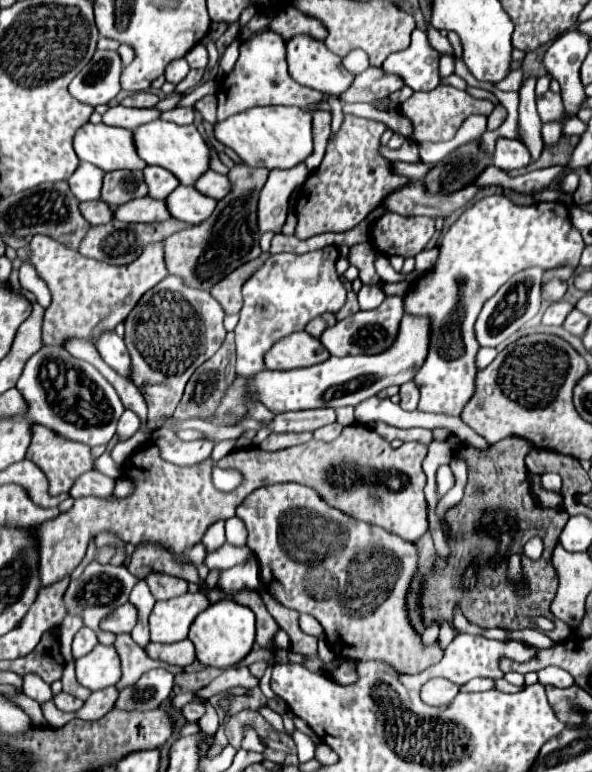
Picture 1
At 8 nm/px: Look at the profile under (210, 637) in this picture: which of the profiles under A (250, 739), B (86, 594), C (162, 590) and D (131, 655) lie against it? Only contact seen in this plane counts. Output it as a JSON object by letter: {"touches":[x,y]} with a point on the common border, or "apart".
{"A":"apart","B":"apart","C":"apart","D":"apart"}

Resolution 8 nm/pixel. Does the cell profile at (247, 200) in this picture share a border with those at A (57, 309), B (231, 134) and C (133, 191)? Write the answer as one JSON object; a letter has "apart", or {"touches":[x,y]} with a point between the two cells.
{"A":{"touches":[164,258]},"B":{"touches":[254,167]},"C":"apart"}

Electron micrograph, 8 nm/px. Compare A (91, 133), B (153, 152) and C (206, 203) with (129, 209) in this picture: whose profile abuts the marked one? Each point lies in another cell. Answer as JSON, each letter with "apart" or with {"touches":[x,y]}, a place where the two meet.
{"A":"apart","B":"apart","C":{"touches":[167,208]}}

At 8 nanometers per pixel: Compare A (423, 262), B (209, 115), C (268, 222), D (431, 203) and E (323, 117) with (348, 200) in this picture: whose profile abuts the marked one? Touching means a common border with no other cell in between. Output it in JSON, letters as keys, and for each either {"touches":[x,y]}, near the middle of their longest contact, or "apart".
{"A":"apart","B":"apart","C":{"touches":[304,182]},"D":{"touches":[393,190]},"E":{"touches":[323,155]}}

